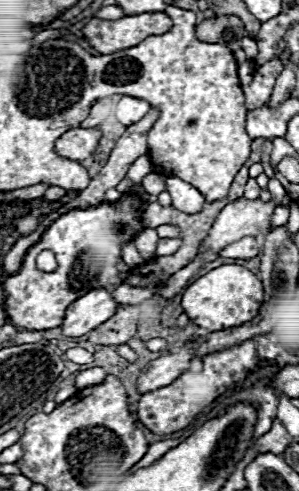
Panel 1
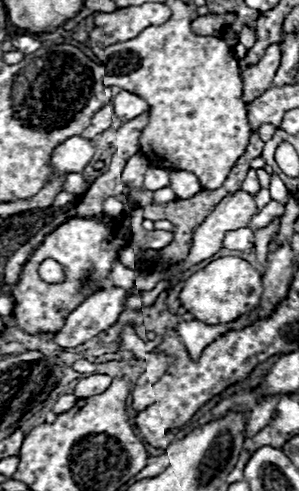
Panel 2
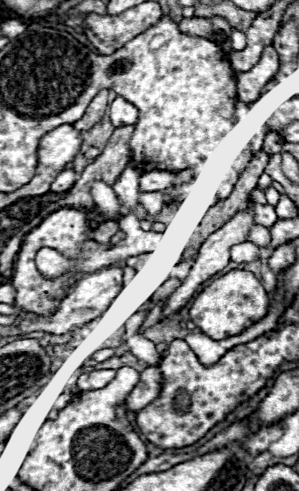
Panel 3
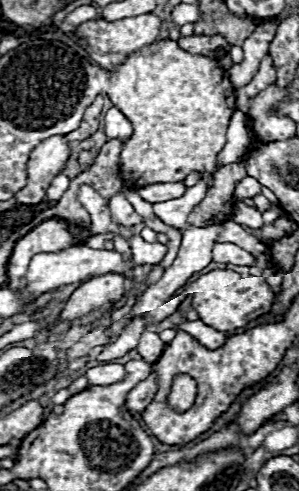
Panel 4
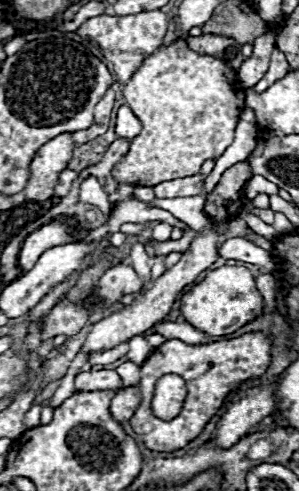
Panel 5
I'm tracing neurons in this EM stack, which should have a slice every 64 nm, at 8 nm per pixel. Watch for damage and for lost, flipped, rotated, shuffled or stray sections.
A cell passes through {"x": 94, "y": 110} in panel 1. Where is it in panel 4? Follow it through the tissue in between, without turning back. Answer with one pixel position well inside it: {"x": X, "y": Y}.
{"x": 91, "y": 122}

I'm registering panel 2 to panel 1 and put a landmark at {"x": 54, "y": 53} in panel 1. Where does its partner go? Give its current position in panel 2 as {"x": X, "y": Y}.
{"x": 55, "y": 62}

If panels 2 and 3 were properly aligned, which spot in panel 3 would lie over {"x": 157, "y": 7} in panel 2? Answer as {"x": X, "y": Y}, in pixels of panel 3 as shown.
{"x": 149, "y": 9}

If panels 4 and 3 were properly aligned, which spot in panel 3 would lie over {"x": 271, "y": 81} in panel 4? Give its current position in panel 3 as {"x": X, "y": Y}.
{"x": 274, "y": 72}

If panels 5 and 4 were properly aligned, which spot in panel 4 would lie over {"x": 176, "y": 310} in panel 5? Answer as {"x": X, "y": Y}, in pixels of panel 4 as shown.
{"x": 186, "y": 306}

